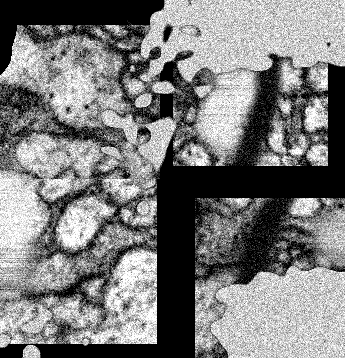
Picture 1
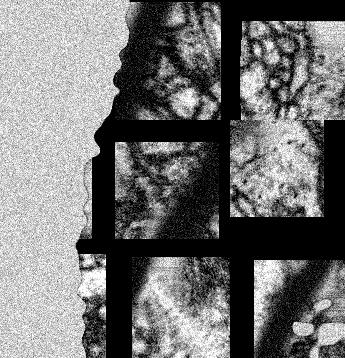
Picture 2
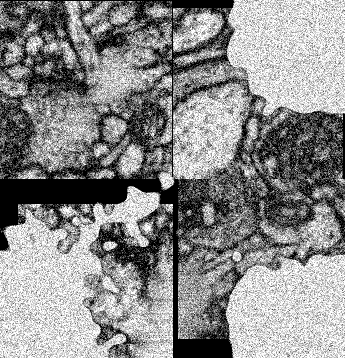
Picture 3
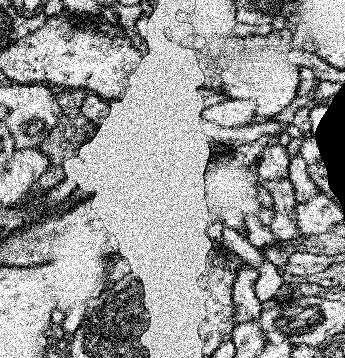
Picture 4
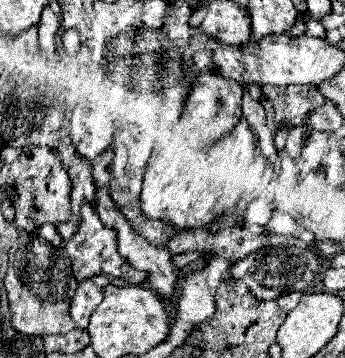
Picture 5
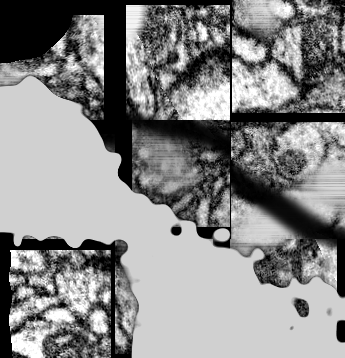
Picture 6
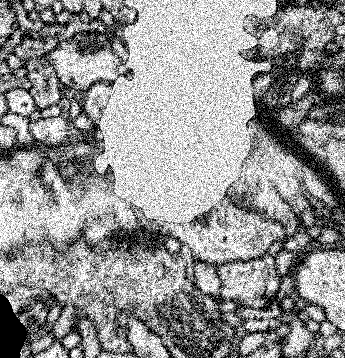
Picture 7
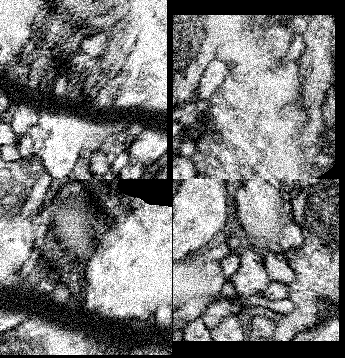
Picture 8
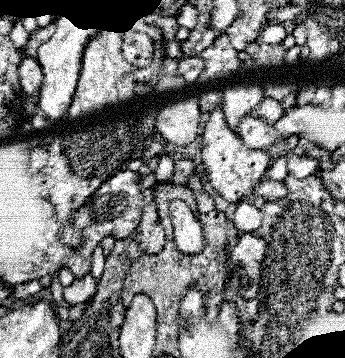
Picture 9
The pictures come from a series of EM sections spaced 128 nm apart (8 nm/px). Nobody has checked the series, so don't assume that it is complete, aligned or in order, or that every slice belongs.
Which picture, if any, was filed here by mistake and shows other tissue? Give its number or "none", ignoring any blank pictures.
5

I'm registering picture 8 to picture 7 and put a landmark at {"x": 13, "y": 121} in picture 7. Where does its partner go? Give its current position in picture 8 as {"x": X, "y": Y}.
{"x": 222, "y": 317}

